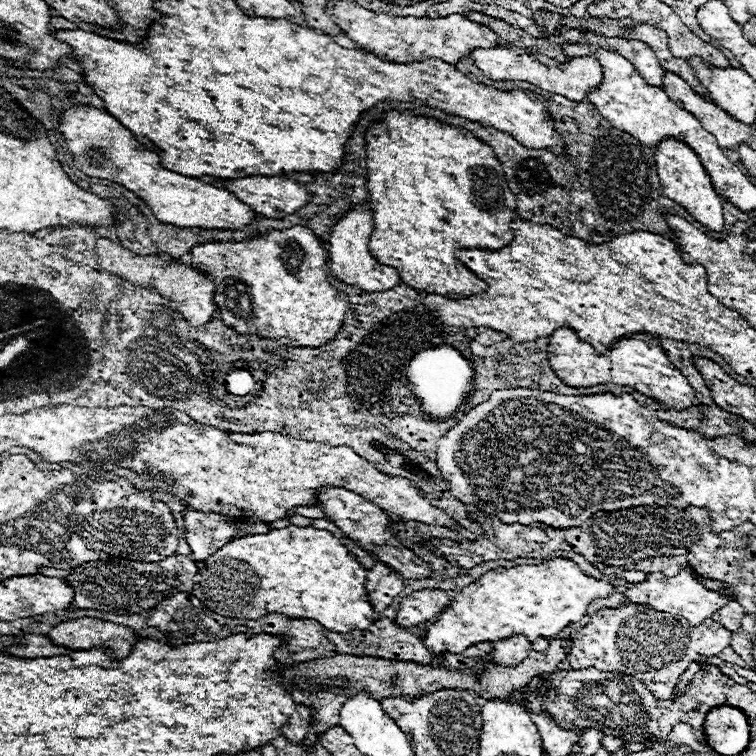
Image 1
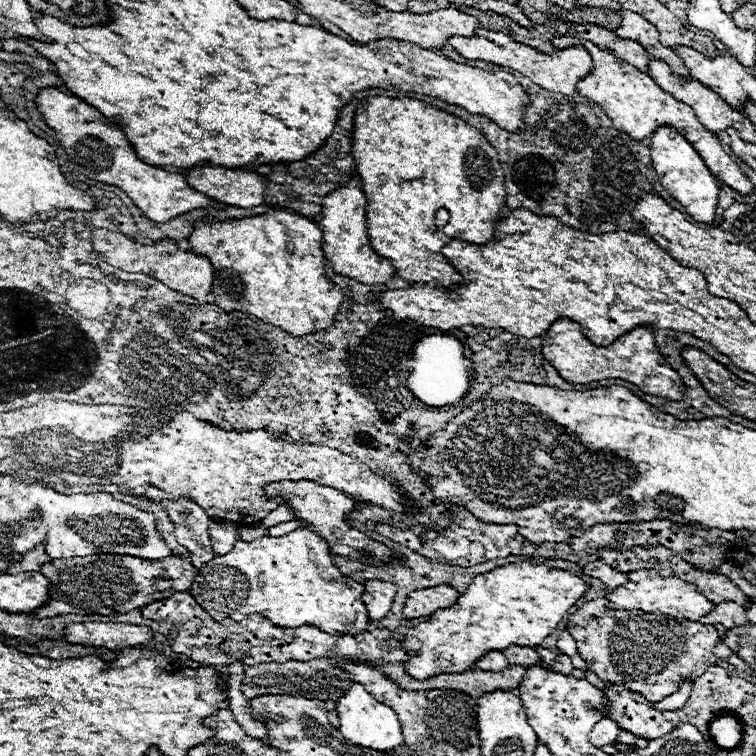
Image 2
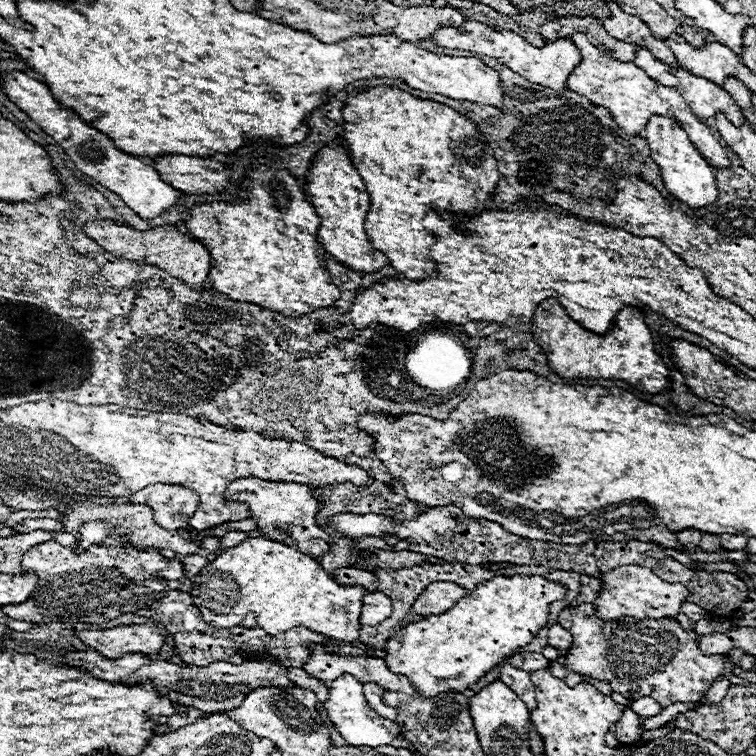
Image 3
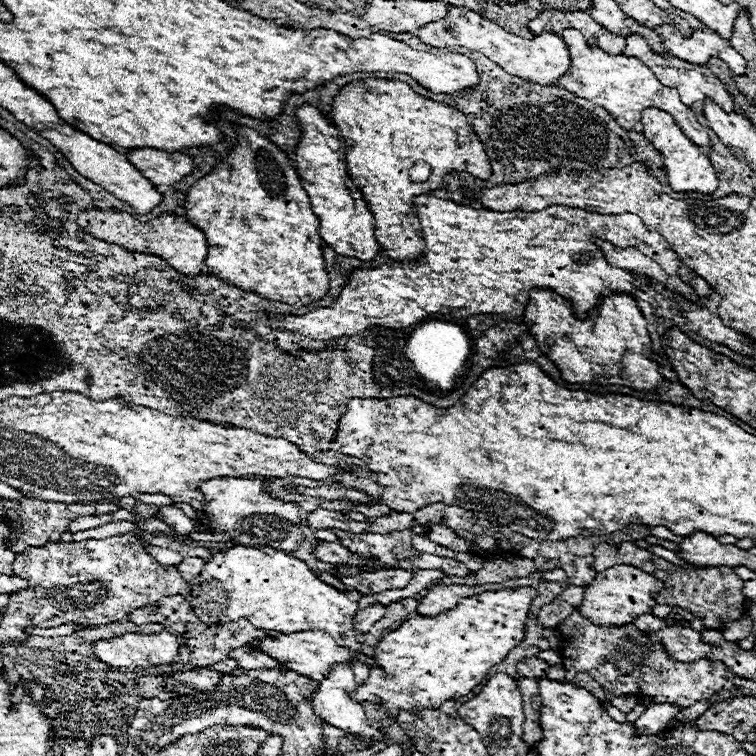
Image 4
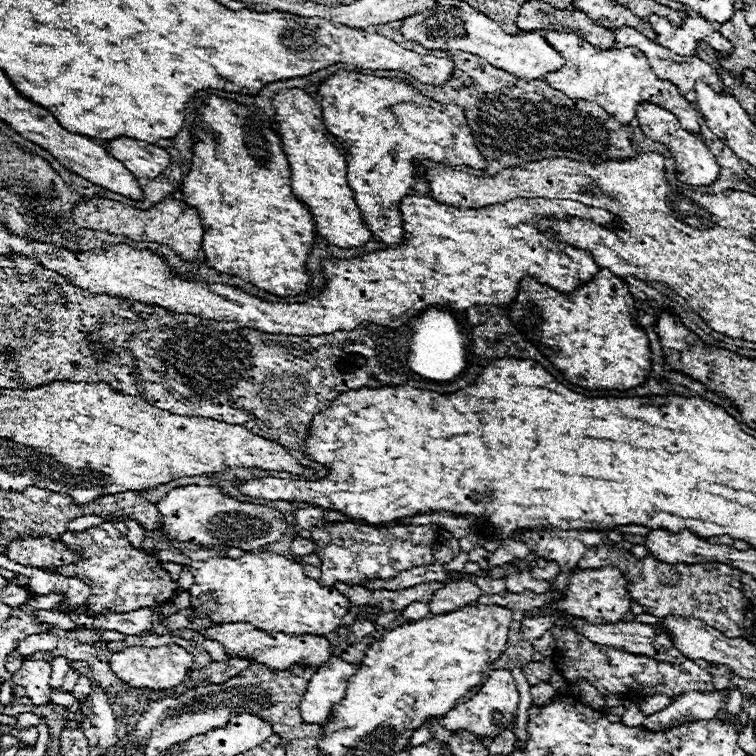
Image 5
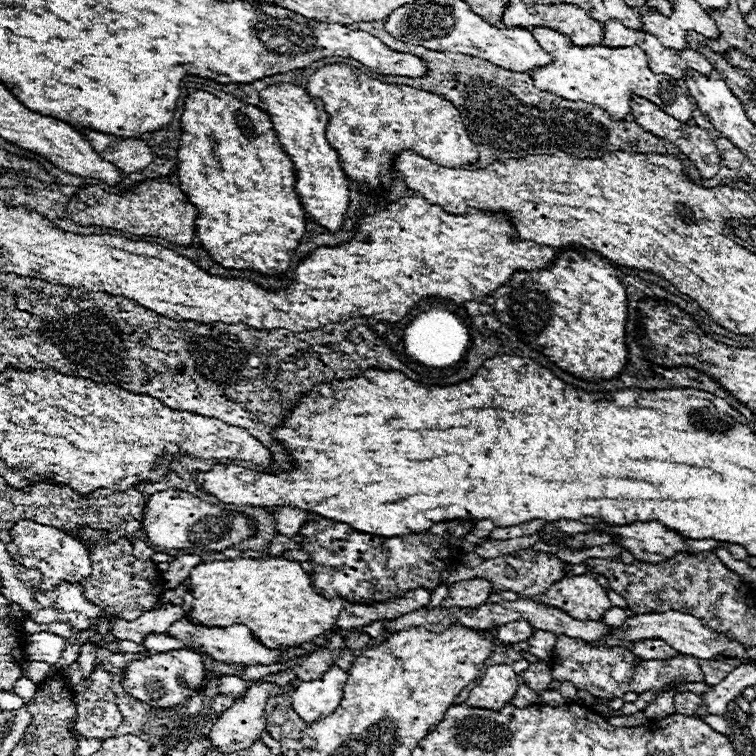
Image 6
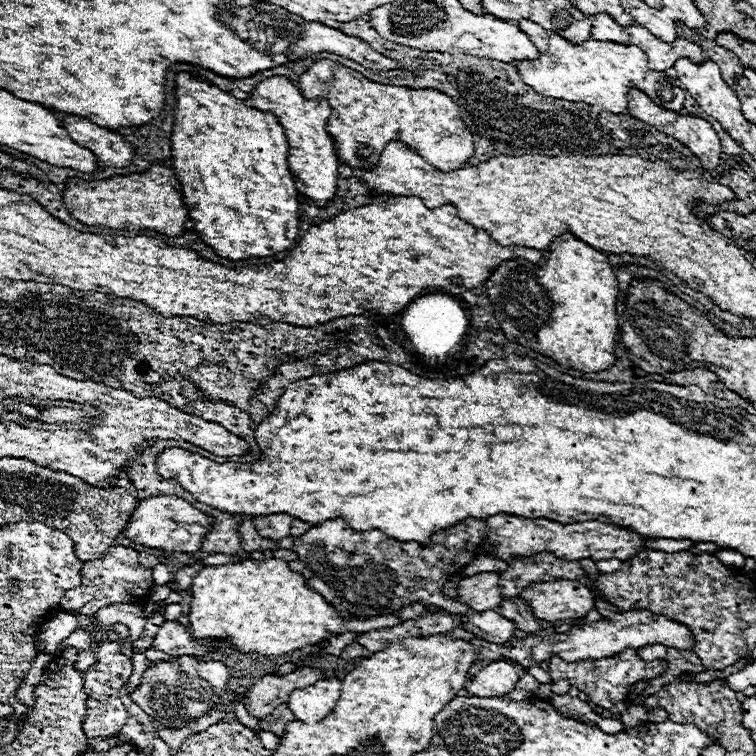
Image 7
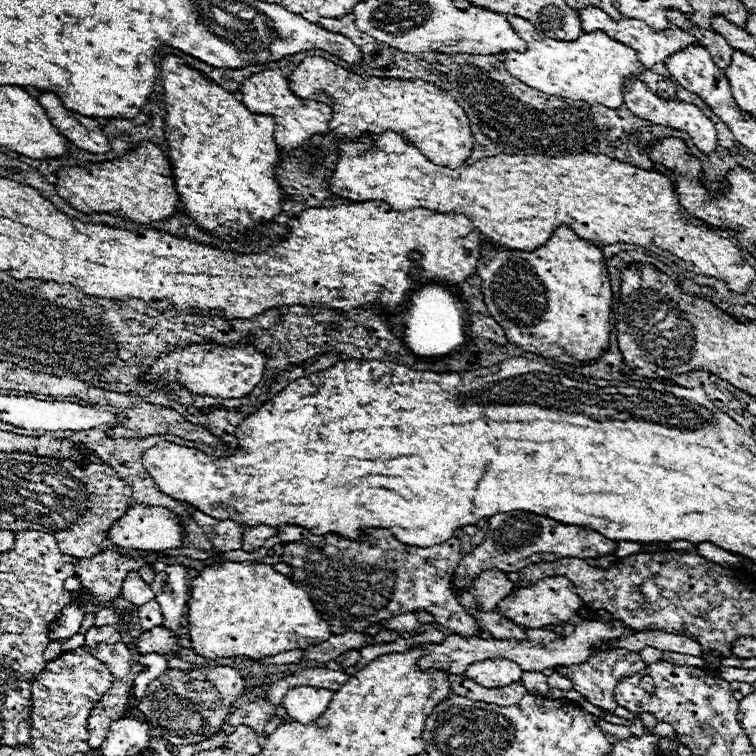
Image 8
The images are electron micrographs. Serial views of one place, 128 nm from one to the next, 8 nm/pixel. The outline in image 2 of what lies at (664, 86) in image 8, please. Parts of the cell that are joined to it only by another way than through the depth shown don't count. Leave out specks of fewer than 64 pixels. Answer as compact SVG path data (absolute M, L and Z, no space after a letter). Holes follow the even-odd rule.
M586 40L584 48L590 52L590 56L594 56L594 70L590 72L590 76L586 76L586 80L578 82L576 90L578 90L578 94L582 94L588 100L592 100L594 104L598 104L606 112L606 116L612 120L614 128L618 128L620 132L626 132L628 136L632 136L636 140L644 140L644 138L650 138L652 132L656 132L656 128L672 126L672 128L680 130L680 134L686 136L686 140L690 140L694 150L702 156L702 160L706 160L706 166L710 168L710 172L714 172L714 176L718 178L720 184L730 186L732 190L736 190L742 196L754 192L754 184L742 174L742 170L724 152L716 134L712 134L698 122L696 114L692 112L692 108L688 104L674 100L648 74L636 70L628 62L616 58L614 54L600 50L594 42Z

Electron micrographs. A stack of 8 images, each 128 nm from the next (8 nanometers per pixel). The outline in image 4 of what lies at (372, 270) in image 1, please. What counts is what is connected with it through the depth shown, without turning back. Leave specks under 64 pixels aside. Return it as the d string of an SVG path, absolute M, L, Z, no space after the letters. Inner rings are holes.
M300 106L298 122L302 128L302 140L292 154L292 160L296 164L298 176L302 180L302 188L310 196L310 204L314 214L320 218L320 236L326 242L328 248L332 248L336 254L358 258L364 262L370 262L376 258L380 246L374 238L374 216L360 192L360 188L352 182L348 170L346 170L346 144L344 138L326 116L322 116L314 106Z

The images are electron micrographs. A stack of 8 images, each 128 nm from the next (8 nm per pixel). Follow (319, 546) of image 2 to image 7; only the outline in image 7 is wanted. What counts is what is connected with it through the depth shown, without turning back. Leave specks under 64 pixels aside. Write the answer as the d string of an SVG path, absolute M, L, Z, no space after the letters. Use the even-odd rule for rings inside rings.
M270 558L270 560L242 560L236 564L224 564L224 566L204 566L196 572L192 580L192 600L190 600L190 630L194 638L226 638L232 642L232 646L240 652L258 652L264 656L282 656L290 654L298 648L318 644L320 640L326 640L334 634L344 632L370 632L378 628L396 626L402 620L388 614L363 620L346 620L342 614L336 612L334 606L330 606L322 596L316 596L304 582L304 576L300 572L294 572L288 568L286 560Z

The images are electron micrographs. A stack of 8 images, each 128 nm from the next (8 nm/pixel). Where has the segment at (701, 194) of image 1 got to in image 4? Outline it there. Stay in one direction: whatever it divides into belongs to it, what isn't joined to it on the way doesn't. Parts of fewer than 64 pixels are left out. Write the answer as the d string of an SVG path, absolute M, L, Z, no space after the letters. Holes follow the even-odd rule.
M648 108L642 112L642 134L650 140L650 144L654 144L654 148L662 154L662 164L668 176L668 184L674 192L700 192L700 194L712 194L718 186L718 178L716 172L710 164L710 158L706 154L702 154L702 150L690 142L684 132L676 126L674 118L658 108Z

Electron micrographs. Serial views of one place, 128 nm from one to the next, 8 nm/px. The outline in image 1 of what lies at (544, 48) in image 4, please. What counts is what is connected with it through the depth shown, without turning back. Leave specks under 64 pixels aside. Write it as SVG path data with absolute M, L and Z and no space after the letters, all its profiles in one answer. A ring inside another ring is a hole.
M498 46L490 50L478 50L472 54L474 64L490 78L496 82L504 80L522 80L530 82L546 92L566 96L572 102L584 102L590 90L596 90L602 84L602 66L594 56L582 56L582 58L570 58L566 64L558 64L556 60L538 54L534 50L526 48L516 48L516 46Z

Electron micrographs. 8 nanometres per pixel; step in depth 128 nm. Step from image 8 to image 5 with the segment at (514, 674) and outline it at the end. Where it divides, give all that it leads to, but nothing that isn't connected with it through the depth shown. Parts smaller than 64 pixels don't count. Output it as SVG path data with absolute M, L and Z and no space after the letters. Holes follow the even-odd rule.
M492 670L490 676L484 680L482 688L464 704L458 704L456 708L452 708L450 712L446 712L442 718L438 718L438 722L444 728L454 728L454 730L472 730L474 734L482 736L482 738L496 738L500 736L500 732L504 728L508 728L514 718L516 718L516 710L518 710L518 690L516 690L516 682L510 674L510 670ZM420 726L418 730L414 730L414 734L410 736L410 742L408 742L408 748L414 748L414 746L420 746L420 744L424 744L424 742L428 742L430 740L430 730L426 728L426 726Z

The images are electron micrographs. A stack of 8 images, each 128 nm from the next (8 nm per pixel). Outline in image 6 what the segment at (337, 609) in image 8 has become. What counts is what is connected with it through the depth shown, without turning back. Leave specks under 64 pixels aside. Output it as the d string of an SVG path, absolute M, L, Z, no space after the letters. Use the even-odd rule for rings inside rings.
M322 518L320 522L306 522L300 536L304 538L302 550L310 554L314 566L314 588L318 588L322 596L342 596L348 602L372 604L400 598L416 588L434 590L440 584L438 578L442 572L442 568L436 568L436 558L448 564L450 558L460 554L458 540L470 530L472 524L450 520L434 524L426 532L386 538L364 534L348 524ZM528 620L522 622L512 622L506 626L498 628L498 640L506 644L516 644L516 642L526 642L534 634L534 626Z

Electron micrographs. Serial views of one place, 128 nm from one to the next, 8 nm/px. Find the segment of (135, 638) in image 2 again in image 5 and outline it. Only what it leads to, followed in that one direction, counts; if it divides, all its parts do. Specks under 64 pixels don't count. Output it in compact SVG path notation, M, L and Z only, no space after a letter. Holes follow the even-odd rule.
M178 644L158 646L158 648L146 648L146 646L128 646L122 652L110 652L110 668L112 672L126 684L136 688L152 688L152 690L164 690L178 686L186 672L192 666L192 654L188 654Z

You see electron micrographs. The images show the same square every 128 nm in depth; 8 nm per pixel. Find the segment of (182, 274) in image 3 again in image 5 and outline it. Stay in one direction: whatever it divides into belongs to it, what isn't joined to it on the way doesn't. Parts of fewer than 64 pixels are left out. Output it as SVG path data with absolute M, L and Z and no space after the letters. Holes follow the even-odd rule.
M92 198L92 200L84 200L84 202L76 204L72 210L72 218L80 228L108 232L108 234L124 234L136 242L164 244L176 256L180 256L184 262L190 262L190 260L194 262L202 248L204 228L200 224L198 212L176 198L166 198L166 200L158 202L156 206L152 206L150 210L138 210L138 208L126 206L122 202L106 200L106 198Z

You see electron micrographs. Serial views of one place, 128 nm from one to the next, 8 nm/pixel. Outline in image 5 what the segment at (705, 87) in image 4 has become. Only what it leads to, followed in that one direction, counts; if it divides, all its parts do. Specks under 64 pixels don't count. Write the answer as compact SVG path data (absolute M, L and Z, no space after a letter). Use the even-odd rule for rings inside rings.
M628 26L616 28L616 30L614 30L614 34L616 34L616 44L614 44L616 48L636 46L638 50L642 50L642 52L646 54L646 58L648 58L648 64L654 68L654 74L656 74L658 78L662 78L662 80L670 80L670 82L672 82L672 84L674 84L674 86L682 92L682 96L694 90L696 80L702 80L702 82L710 84L710 88L714 88L714 92L718 92L718 94L724 90L724 86L722 86L722 82L720 82L718 74L714 74L716 70L714 70L710 64L706 64L704 60L700 60L698 56L678 56L678 54L670 52L668 48L662 48L660 44L656 44L656 42L648 40L648 38L646 38L646 36L642 36L638 30L628 28Z

